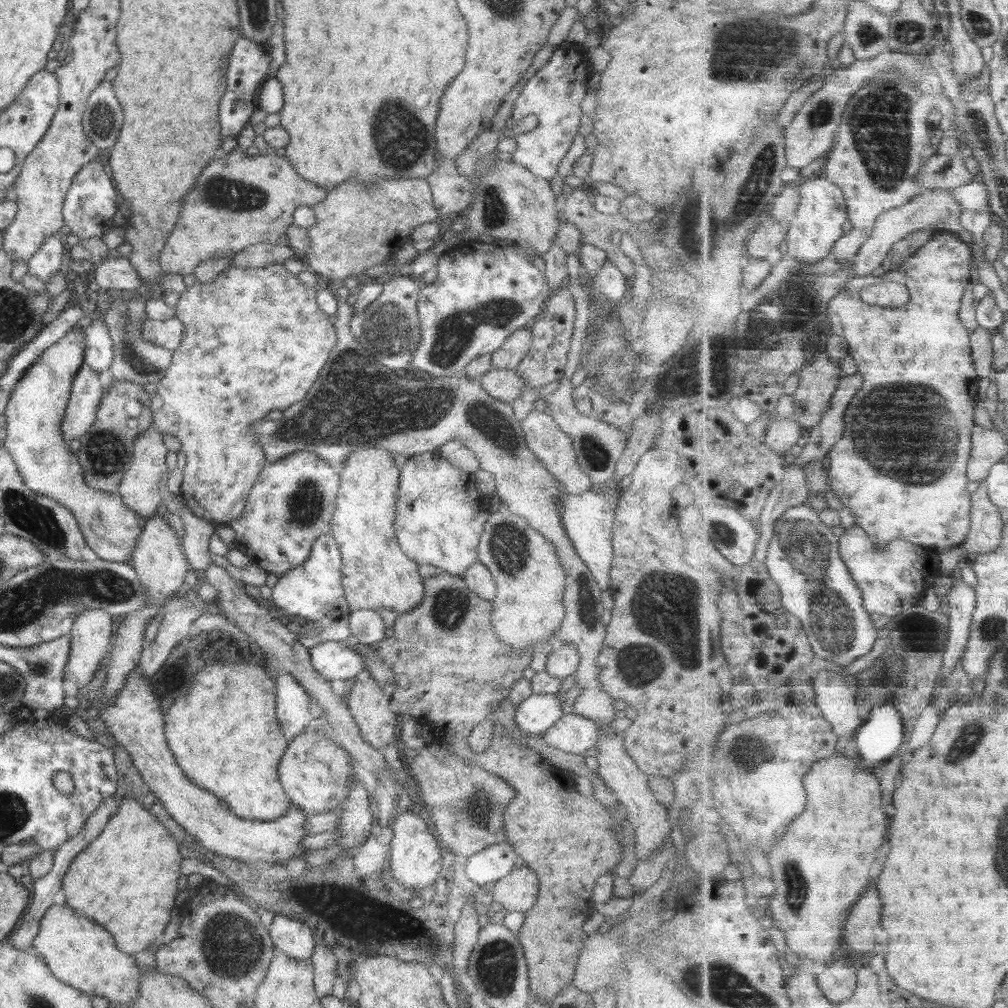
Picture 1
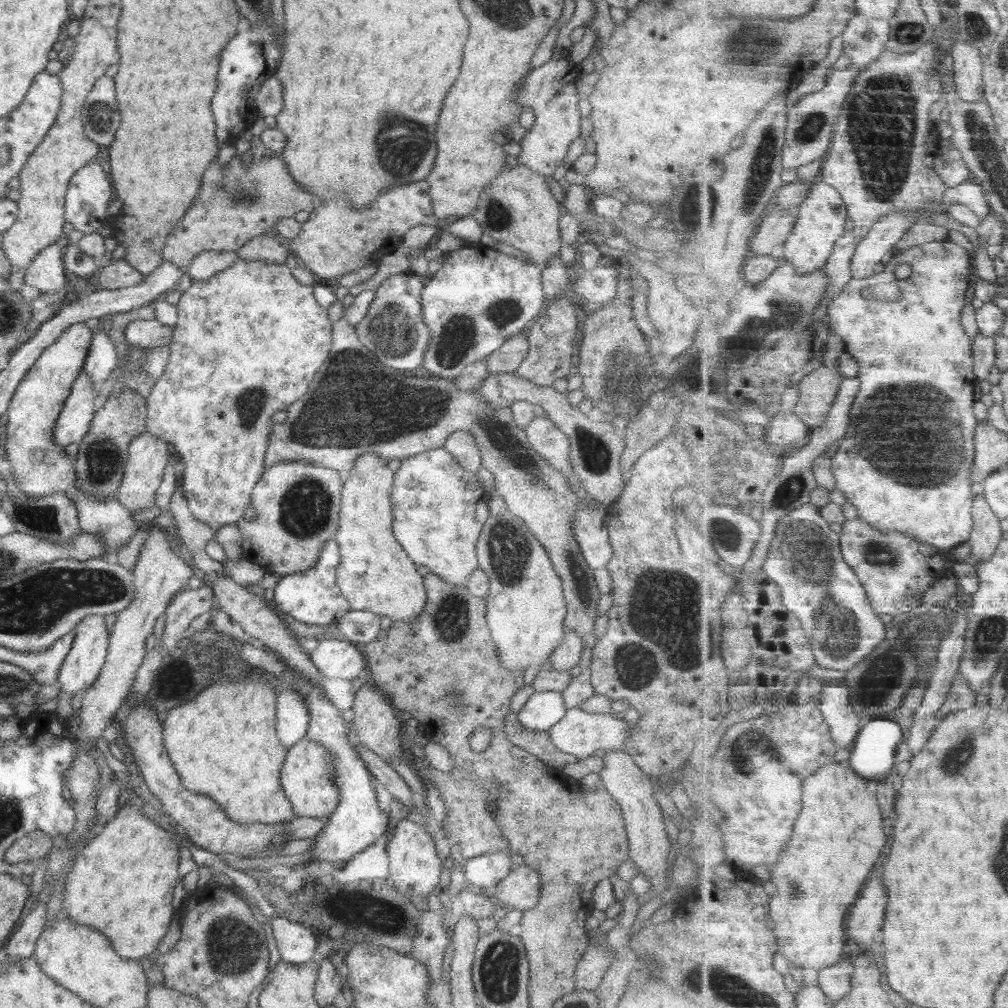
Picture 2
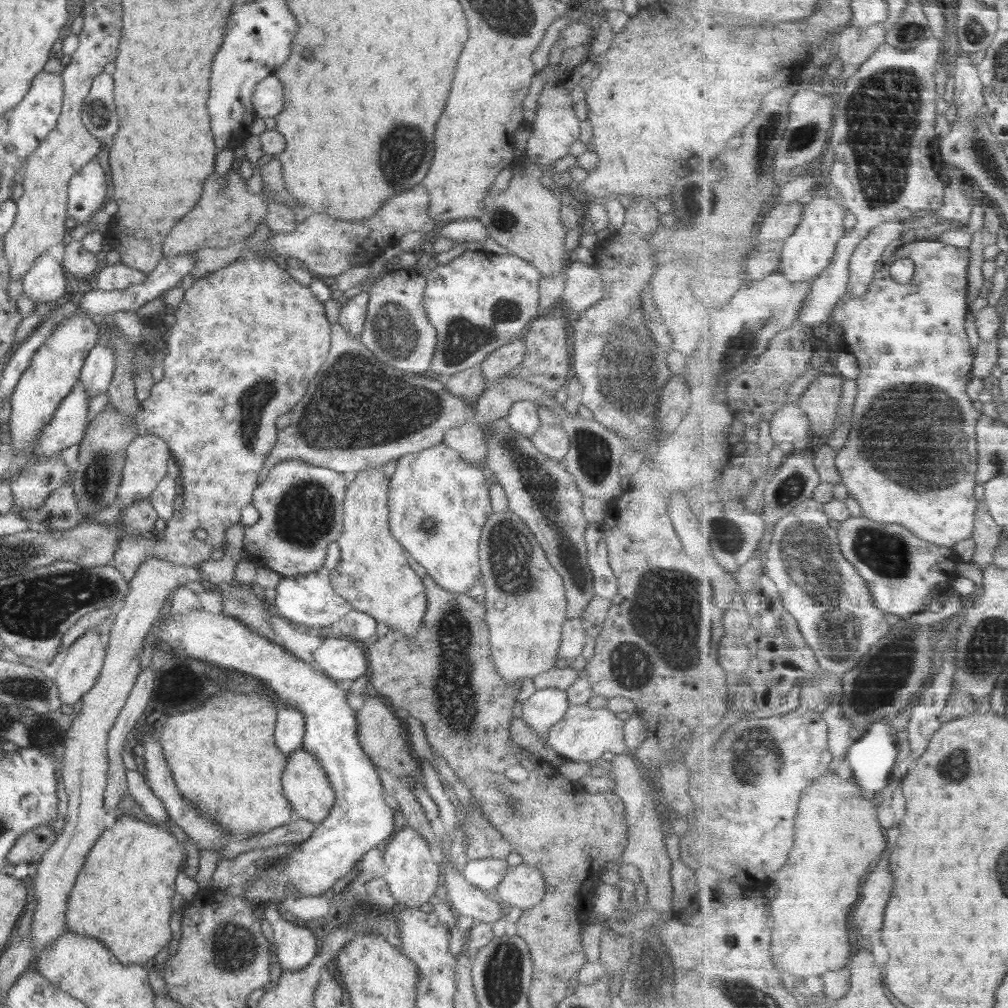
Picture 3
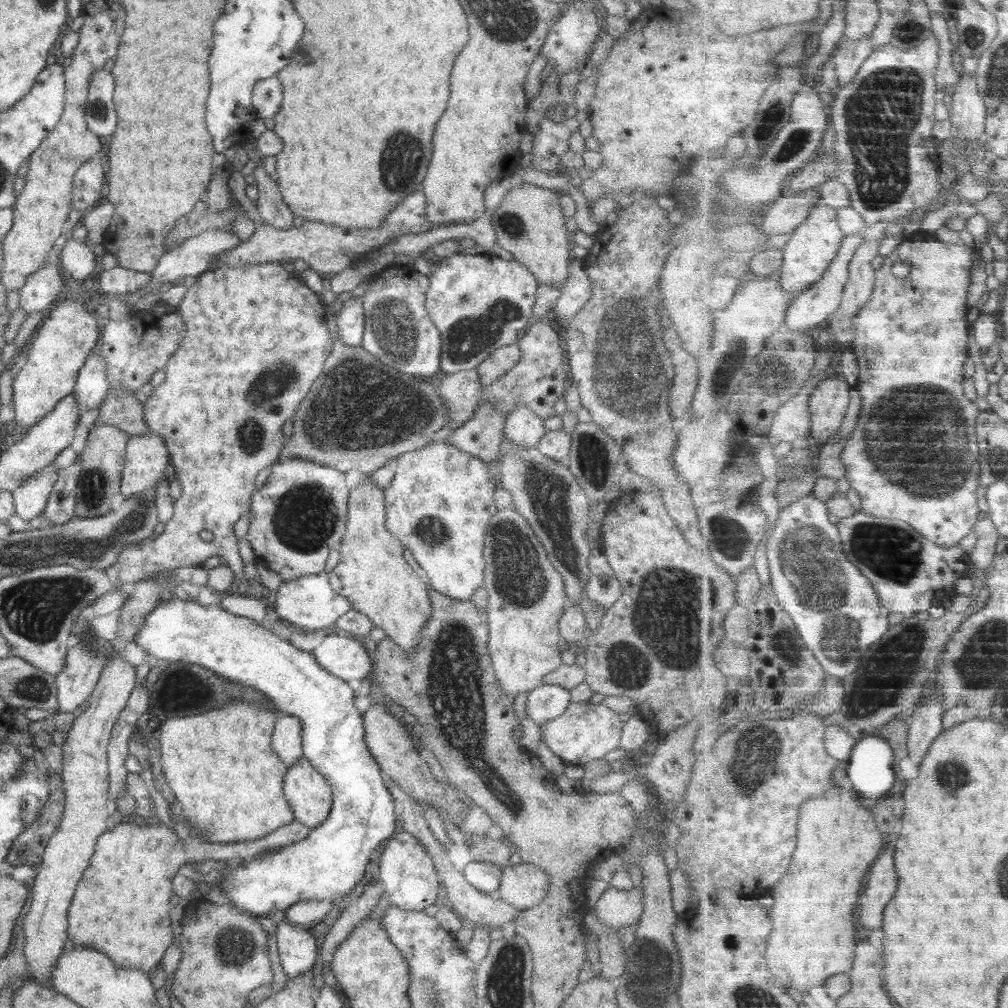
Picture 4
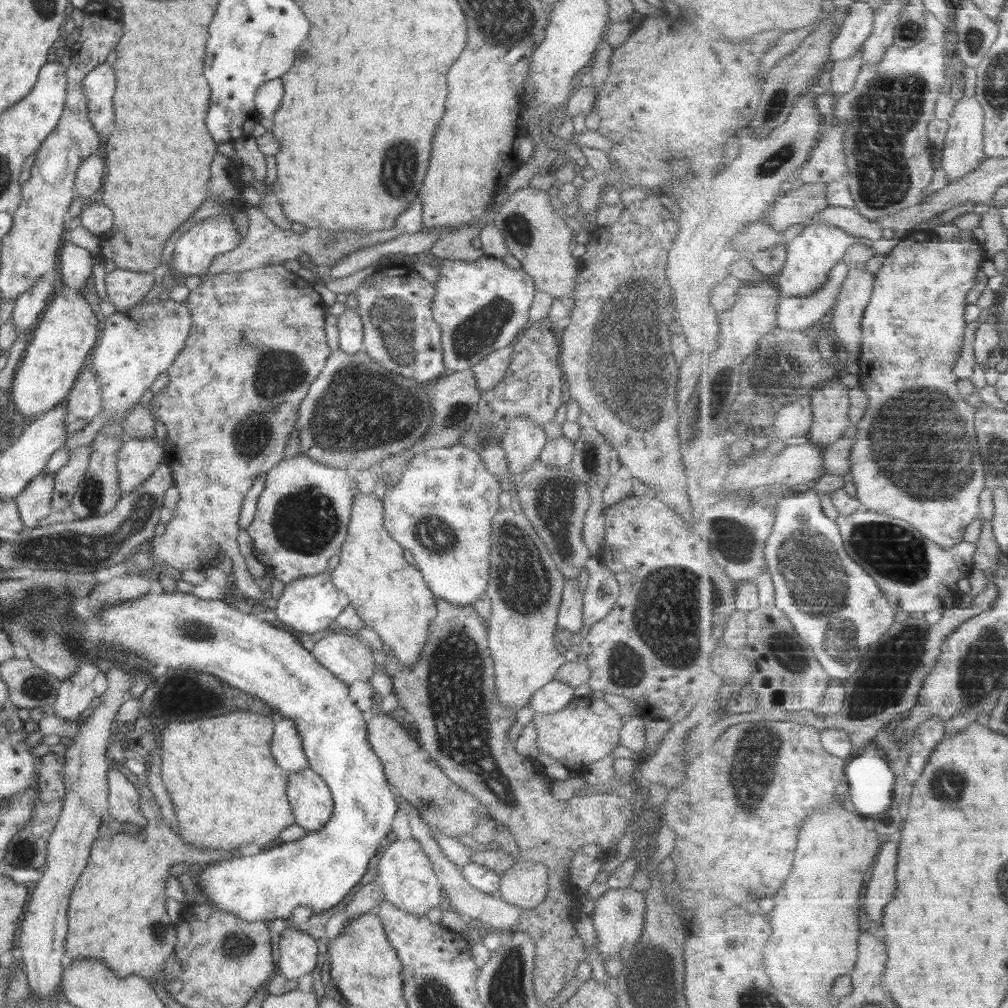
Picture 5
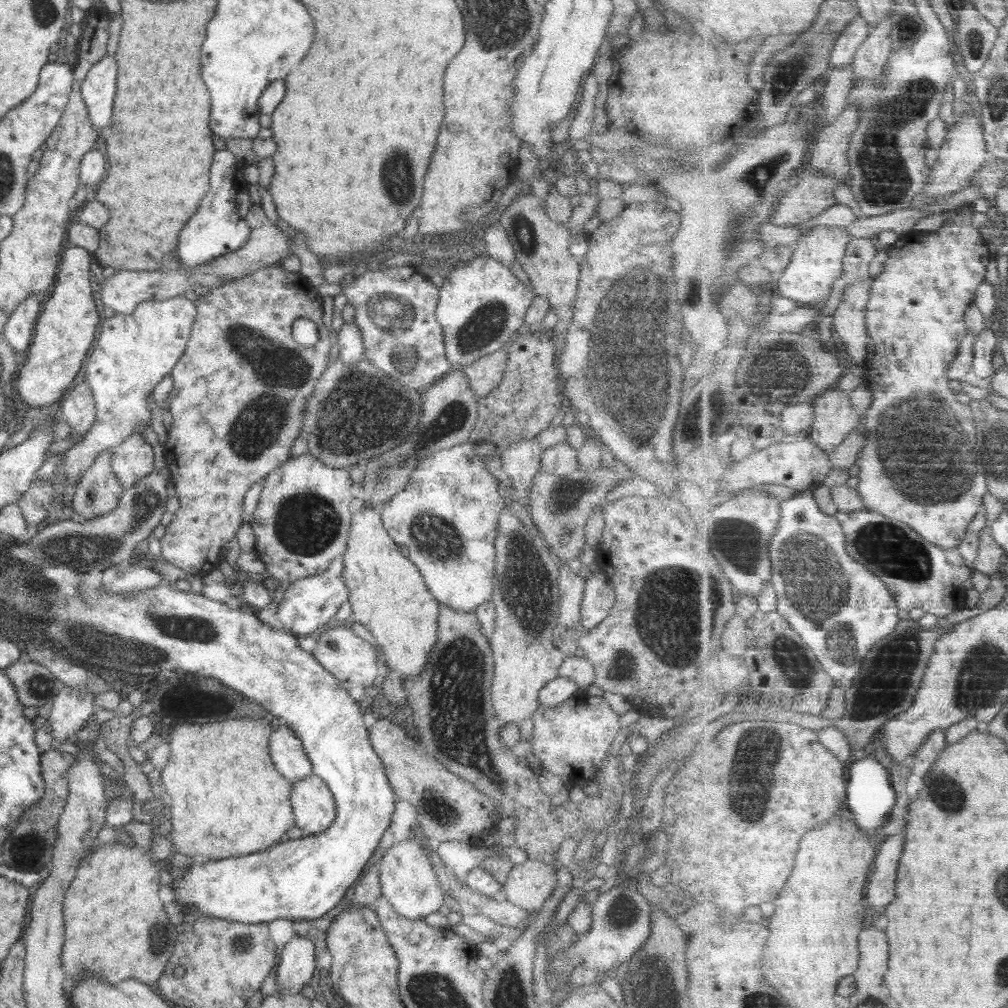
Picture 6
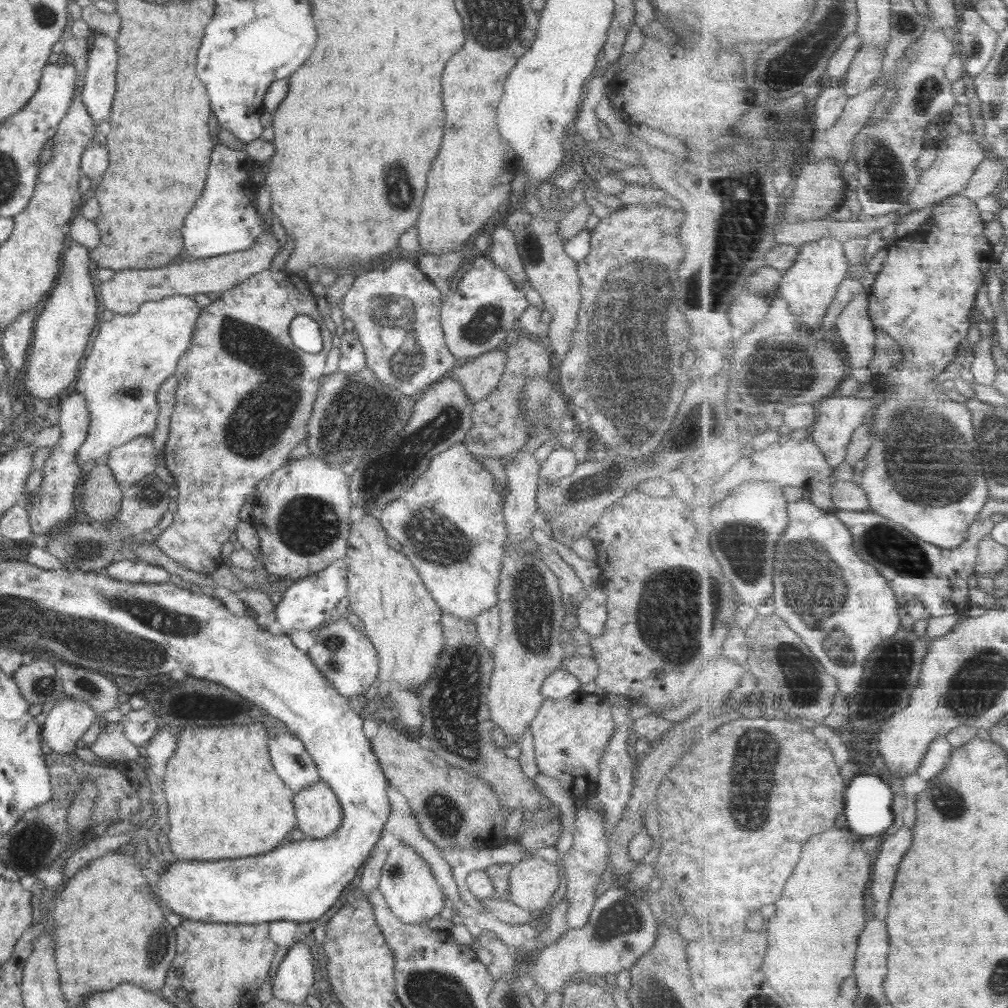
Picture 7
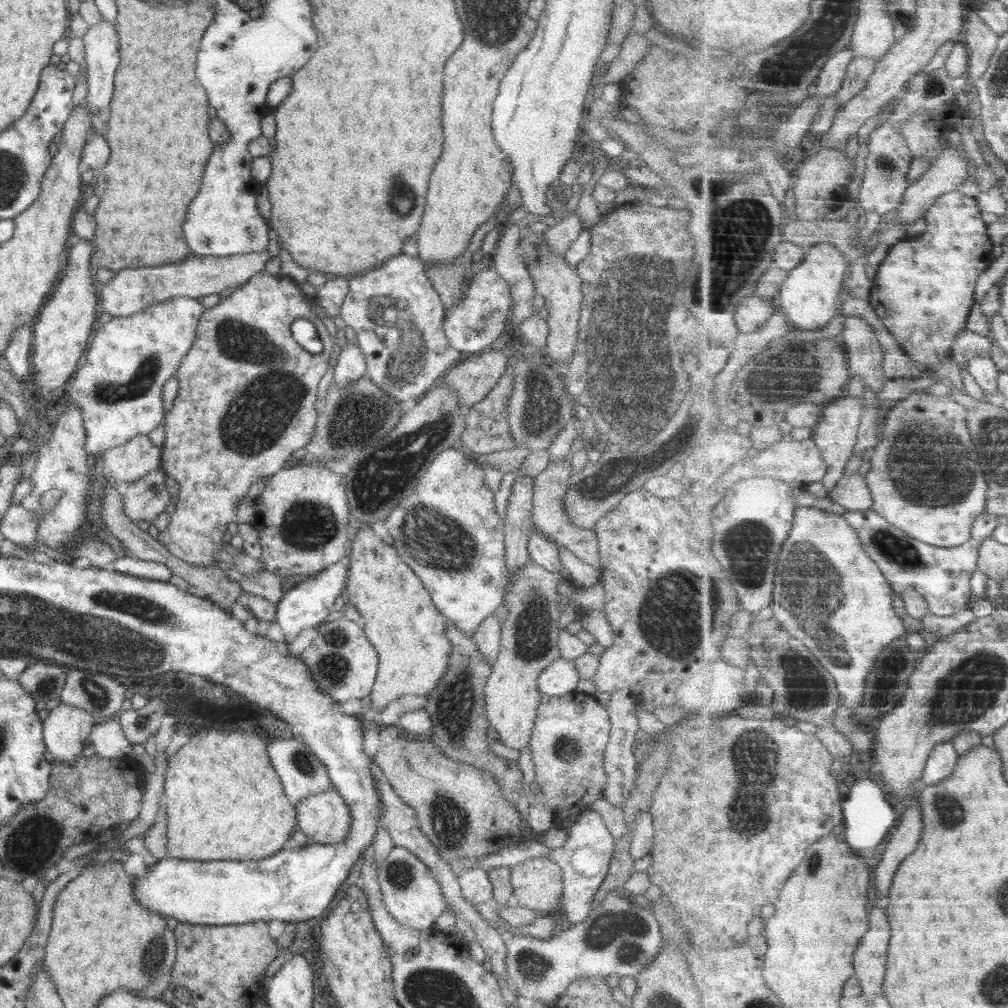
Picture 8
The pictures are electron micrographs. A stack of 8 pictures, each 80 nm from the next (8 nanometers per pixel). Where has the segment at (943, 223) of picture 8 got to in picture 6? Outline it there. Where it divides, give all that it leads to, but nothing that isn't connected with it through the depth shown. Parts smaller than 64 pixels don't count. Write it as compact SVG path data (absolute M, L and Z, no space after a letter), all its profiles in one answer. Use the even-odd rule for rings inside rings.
M973 204L964 206L964 208L956 212L956 215L952 216L942 227L935 231L936 238L916 242L912 241L908 236L904 236L890 246L888 249L889 258L885 263L886 266L873 282L873 291L867 314L868 330L871 335L869 344L870 358L868 358L865 365L867 369L865 382L873 393L874 401L869 407L864 420L862 420L866 426L866 437L869 439L869 443L856 462L861 469L861 473L858 476L859 484L856 487L863 496L868 509L885 514L891 519L899 520L902 523L908 523L916 533L926 536L930 542L934 542L934 544L938 544L944 549L961 547L968 535L968 528L970 528L972 520L980 514L980 511L984 510L982 504L984 504L984 496L988 494L989 478L986 478L987 474L978 474L980 470L984 470L982 463L985 462L985 457L983 456L983 449L978 442L977 417L970 404L960 403L956 399L957 393L950 388L952 378L948 376L948 370L952 368L952 362L958 358L960 344L962 344L962 340L968 334L968 324L964 320L966 310L970 308L972 302L975 302L976 290L987 281L988 265L994 259L993 249L989 247L988 240L984 239L980 229L972 225L972 216L976 212L978 210L974 208Z

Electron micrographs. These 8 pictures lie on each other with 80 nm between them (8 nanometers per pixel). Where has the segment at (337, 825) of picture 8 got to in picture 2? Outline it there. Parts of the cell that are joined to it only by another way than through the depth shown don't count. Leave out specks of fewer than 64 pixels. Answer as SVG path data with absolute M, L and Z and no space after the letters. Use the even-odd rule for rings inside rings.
M302 737L292 748L287 749L280 780L286 798L292 803L298 817L328 821L339 803L339 790L334 782L335 774L333 756L319 742Z

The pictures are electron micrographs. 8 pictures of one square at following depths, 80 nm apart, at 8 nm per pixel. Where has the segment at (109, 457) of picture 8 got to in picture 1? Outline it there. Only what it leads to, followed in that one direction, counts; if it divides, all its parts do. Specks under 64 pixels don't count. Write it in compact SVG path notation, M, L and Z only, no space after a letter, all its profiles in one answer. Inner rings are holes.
M147 428L145 432L135 441L134 455L128 464L126 472L120 479L118 494L122 502L138 515L151 517L158 514L158 505L166 504L170 506L166 499L171 496L167 489L167 480L169 478L168 467L165 463L165 455L168 452L163 442L163 435L156 428Z

